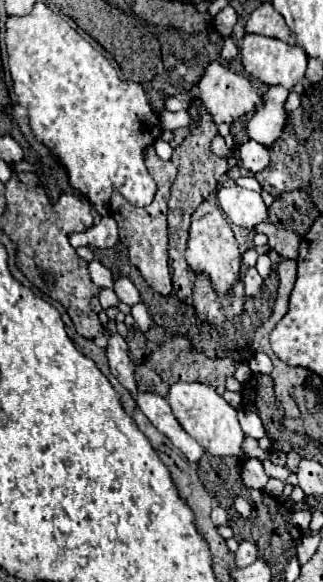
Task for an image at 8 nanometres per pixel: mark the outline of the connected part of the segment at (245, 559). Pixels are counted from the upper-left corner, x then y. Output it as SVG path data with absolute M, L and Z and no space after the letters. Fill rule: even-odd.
M241 542L239 544L239 548L237 548L237 552L235 552L235 560L237 560L237 566L249 566L249 564L253 564L255 562L255 558L257 558L257 548L255 548L255 544L245 544L245 542Z

